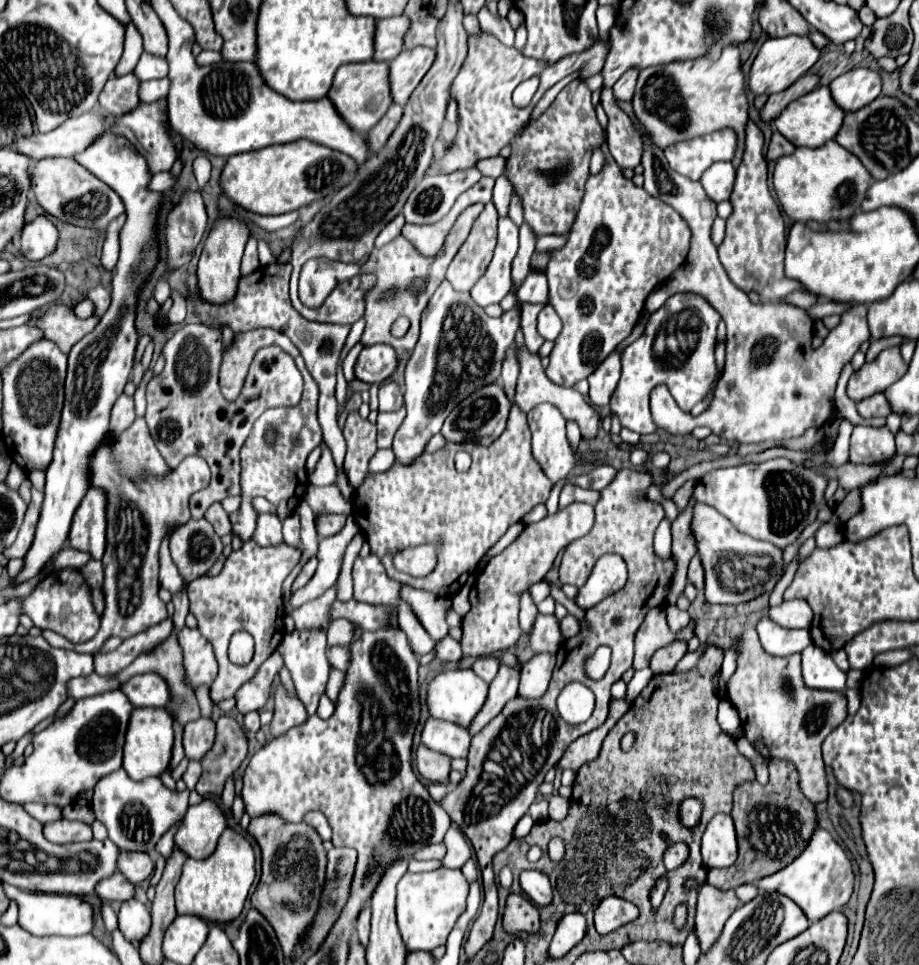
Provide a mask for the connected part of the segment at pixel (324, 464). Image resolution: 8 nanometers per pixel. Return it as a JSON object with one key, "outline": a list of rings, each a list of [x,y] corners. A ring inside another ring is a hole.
{"outline":[[[324,441],[320,443],[321,457],[314,472],[309,475],[309,483],[313,486],[327,486],[334,484],[337,468],[330,449]]]}

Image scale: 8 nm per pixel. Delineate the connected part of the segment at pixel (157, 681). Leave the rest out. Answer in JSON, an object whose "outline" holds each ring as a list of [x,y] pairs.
{"outline":[[[156,673],[134,675],[120,689],[134,707],[164,707],[170,701],[168,685]]]}

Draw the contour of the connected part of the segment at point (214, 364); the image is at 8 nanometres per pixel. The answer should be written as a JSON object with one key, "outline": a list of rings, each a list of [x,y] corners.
{"outline":[[[184,325],[162,347],[164,369],[148,381],[146,387],[146,423],[156,441],[158,451],[176,469],[188,455],[200,455],[212,471],[210,485],[190,497],[190,515],[200,519],[204,511],[230,495],[240,495],[240,447],[248,437],[252,423],[272,407],[290,407],[300,401],[302,375],[294,359],[280,347],[270,345],[256,353],[248,379],[236,403],[222,397],[218,387],[218,371],[222,363],[222,335],[206,325]]]}

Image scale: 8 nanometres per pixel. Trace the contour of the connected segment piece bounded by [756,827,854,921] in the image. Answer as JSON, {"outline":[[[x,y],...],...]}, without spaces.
{"outline":[[[818,827],[804,853],[794,863],[770,877],[760,879],[756,885],[764,891],[778,891],[788,895],[792,901],[800,905],[800,909],[806,913],[810,921],[818,921],[828,913],[842,909],[850,901],[854,893],[854,871],[844,849],[832,839],[828,831]]]}

